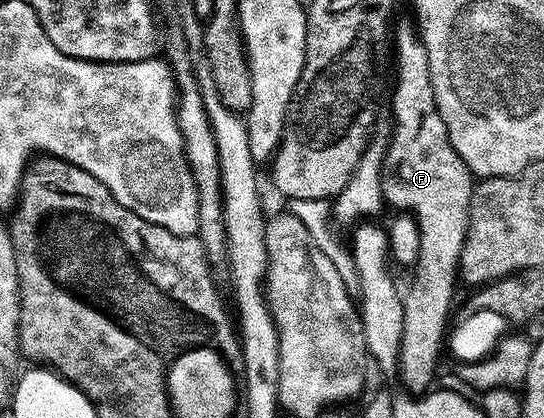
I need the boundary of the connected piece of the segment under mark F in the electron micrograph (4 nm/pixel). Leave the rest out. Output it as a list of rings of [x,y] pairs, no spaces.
[[[401,23],[397,27],[397,88],[393,91],[393,115],[397,118],[397,128],[393,131],[393,140],[388,141],[385,153],[382,177],[384,179],[384,202],[389,207],[398,207],[401,213],[408,213],[417,220],[421,234],[419,261],[412,268],[413,280],[409,283],[409,292],[404,292],[405,312],[403,313],[403,331],[400,353],[399,383],[406,387],[408,394],[421,397],[434,386],[437,379],[437,366],[441,363],[441,345],[446,344],[450,330],[449,314],[453,311],[453,298],[459,288],[461,273],[461,254],[465,248],[465,238],[469,232],[469,210],[473,200],[475,176],[469,167],[455,153],[449,140],[447,125],[437,108],[435,91],[431,85],[427,51],[421,44],[416,26]]]

